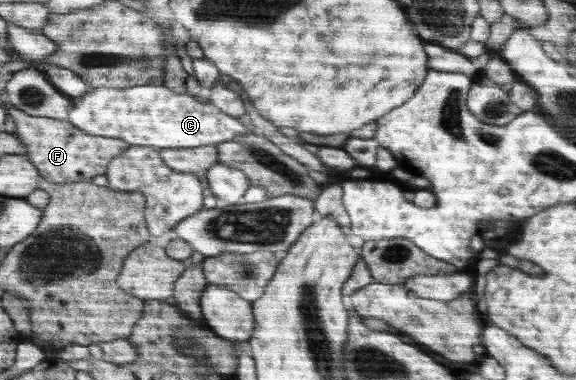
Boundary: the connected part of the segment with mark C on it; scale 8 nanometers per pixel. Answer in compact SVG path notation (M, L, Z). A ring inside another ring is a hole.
M163 83L133 85L126 89L98 88L92 92L87 90L82 98L72 100L66 120L94 136L120 139L129 145L153 147L158 150L215 145L252 133L252 130L240 123L240 119L222 112L212 101L199 102L197 97L191 97L187 92L175 93Z

